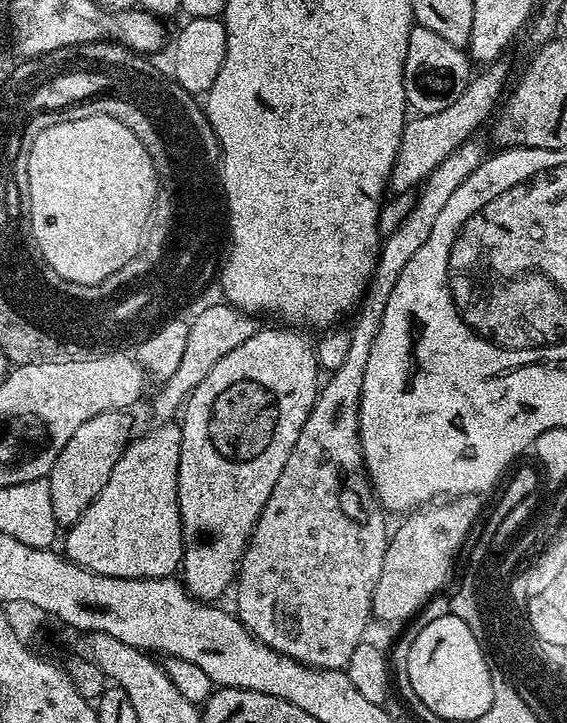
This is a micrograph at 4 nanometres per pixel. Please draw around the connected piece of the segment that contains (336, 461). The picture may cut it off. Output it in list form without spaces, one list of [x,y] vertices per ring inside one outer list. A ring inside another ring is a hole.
[[[473,138],[458,146],[458,150],[454,150],[454,154],[450,154],[450,158],[446,158],[438,170],[428,175],[398,230],[382,240],[380,255],[376,257],[376,269],[372,272],[368,290],[358,306],[360,314],[348,336],[348,349],[340,365],[333,370],[332,377],[329,380],[327,377],[321,383],[314,406],[306,418],[306,426],[302,426],[298,442],[294,442],[294,450],[290,450],[286,466],[282,466],[282,474],[278,474],[278,482],[274,482],[274,490],[254,526],[252,537],[248,539],[244,557],[240,560],[234,581],[236,619],[241,620],[248,631],[263,644],[311,668],[343,669],[350,662],[354,648],[365,639],[368,620],[373,619],[372,595],[382,574],[390,527],[384,521],[386,512],[368,478],[368,469],[364,467],[364,451],[360,448],[360,399],[362,382],[366,378],[366,362],[380,329],[382,314],[386,314],[386,302],[390,302],[390,294],[402,270],[406,270],[406,262],[410,262],[410,258],[422,250],[422,242],[430,238],[434,221],[438,219],[438,214],[442,214],[446,202],[450,202],[450,194],[454,194],[454,190],[458,190],[458,186],[462,186],[462,182],[466,182],[466,178],[470,178],[470,174],[474,174],[474,170],[485,163],[486,151],[478,141]]]

